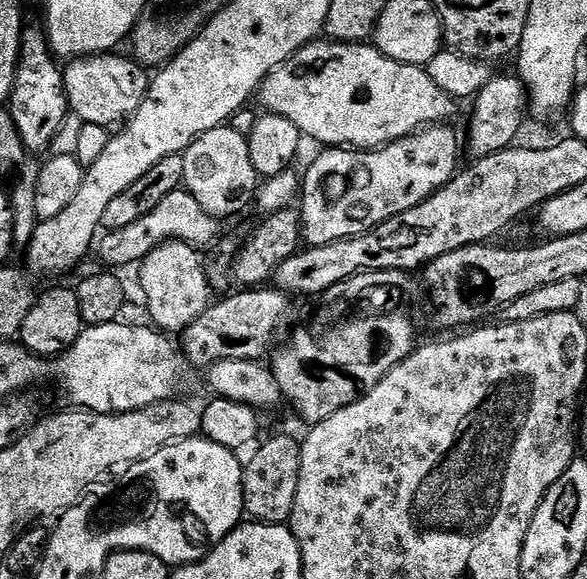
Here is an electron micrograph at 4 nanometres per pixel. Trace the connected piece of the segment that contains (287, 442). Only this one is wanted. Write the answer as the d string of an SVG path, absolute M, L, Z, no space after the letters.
M291 435L265 439L250 452L251 460L243 463L243 510L256 523L286 524L293 513L293 501L297 501L297 481L301 481L301 443Z

